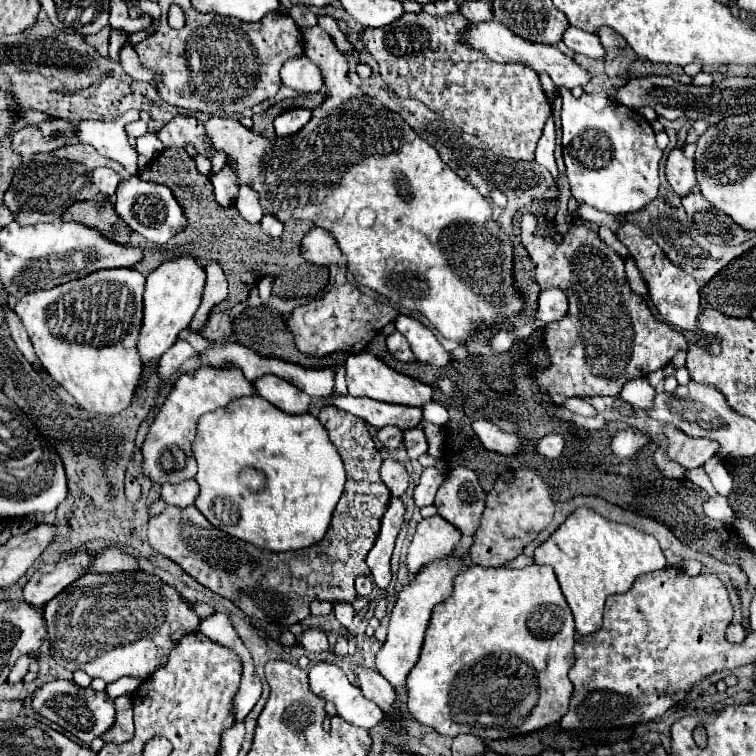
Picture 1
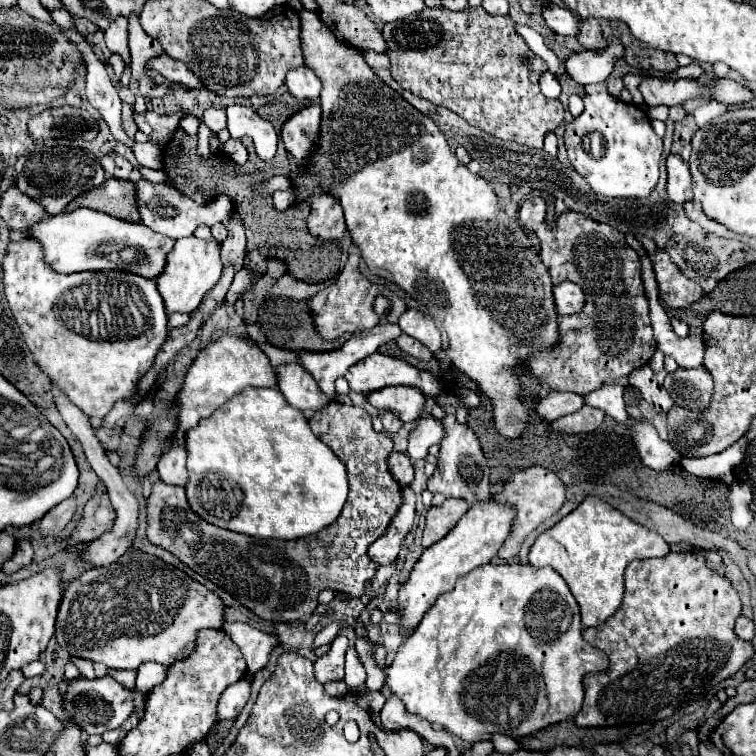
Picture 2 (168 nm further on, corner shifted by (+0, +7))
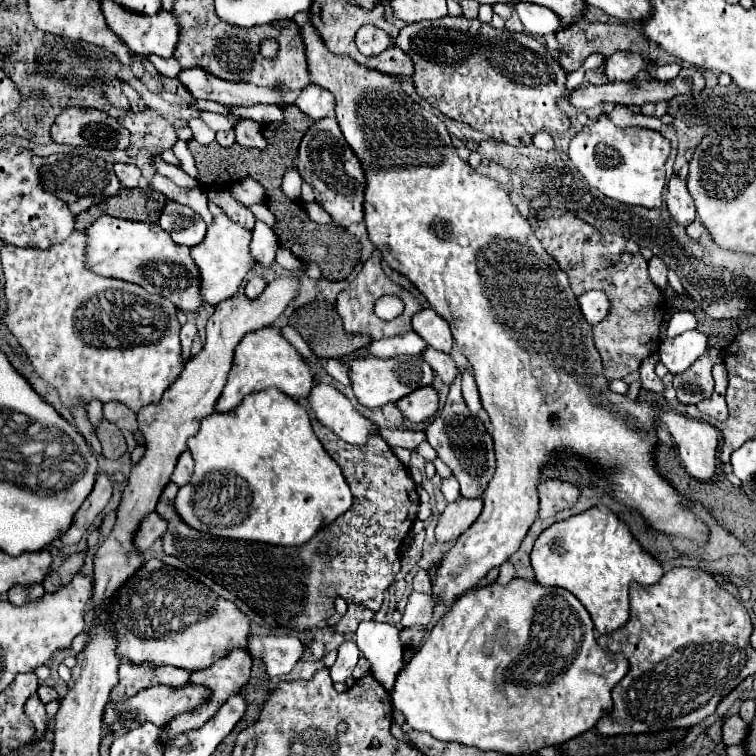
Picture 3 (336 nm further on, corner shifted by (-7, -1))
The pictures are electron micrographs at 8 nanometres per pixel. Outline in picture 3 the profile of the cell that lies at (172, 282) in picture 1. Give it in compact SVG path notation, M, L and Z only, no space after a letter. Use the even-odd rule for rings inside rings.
M210 203L208 209L214 215L216 225L212 225L208 229L204 241L198 243L196 247L192 247L190 253L192 253L194 265L200 271L200 275L198 275L200 277L200 297L206 305L216 307L220 301L234 297L242 279L248 275L248 271L254 265L254 259L248 253L248 243L252 239L252 233L246 231L244 227L240 227L238 223L232 223L216 205Z

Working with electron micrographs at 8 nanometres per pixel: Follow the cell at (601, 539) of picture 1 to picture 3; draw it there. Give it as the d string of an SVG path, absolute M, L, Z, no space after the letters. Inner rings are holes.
M596 505L548 527L536 539L532 567L540 585L564 587L574 593L592 615L594 629L600 635L616 631L628 621L628 585L632 581L652 585L664 575L660 561L646 553L630 533L628 525L604 505Z

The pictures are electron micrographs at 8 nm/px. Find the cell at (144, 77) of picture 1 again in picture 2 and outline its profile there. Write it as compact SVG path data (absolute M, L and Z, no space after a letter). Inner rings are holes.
M161 55L161 57L155 57L153 61L147 63L147 69L155 69L159 71L163 77L171 79L171 81L177 81L181 85L187 85L191 89L203 89L203 81L183 63L183 61L177 61L169 55Z

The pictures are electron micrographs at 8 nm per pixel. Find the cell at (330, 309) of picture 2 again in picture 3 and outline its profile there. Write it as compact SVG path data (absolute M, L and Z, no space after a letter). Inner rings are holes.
M372 255L372 257L364 263L364 267L362 267L362 271L356 275L356 279L354 279L344 291L340 291L338 297L336 297L334 309L338 309L346 333L360 333L360 335L368 335L368 337L372 337L372 339L384 339L384 337L404 335L404 333L408 333L408 331L412 329L412 325L410 325L412 315L422 309L420 303L416 301L416 297L414 297L412 293L404 291L400 285L392 283L392 281L384 275L384 271L382 271L382 267L380 267L380 261L382 261L380 255ZM382 295L398 295L398 297L406 303L404 313L402 313L400 317L396 317L394 321L382 321L382 319L378 319L378 317L374 315L374 303L376 303Z

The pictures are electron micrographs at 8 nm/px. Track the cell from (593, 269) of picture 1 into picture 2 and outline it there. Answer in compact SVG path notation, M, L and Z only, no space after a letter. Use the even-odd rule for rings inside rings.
M529 197L521 203L519 221L533 229L541 241L541 259L549 267L551 277L565 277L585 289L585 309L573 317L561 317L561 341L553 351L539 351L529 361L529 371L539 379L541 385L547 385L555 391L573 391L587 395L599 389L603 383L611 383L623 375L629 375L637 367L647 365L647 361L657 351L653 339L653 329L649 325L649 301L643 291L639 255L627 247L625 237L605 223L597 223L583 213L565 211L555 217L555 225L547 221L547 207L543 197Z

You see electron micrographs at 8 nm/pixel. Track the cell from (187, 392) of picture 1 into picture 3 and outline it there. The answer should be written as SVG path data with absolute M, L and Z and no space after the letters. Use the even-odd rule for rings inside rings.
M264 327L264 329L248 333L238 343L236 353L234 353L234 363L232 363L232 369L228 373L226 387L216 403L216 411L218 413L236 411L246 395L268 389L268 387L276 387L282 393L286 393L288 397L300 399L300 397L306 397L310 393L312 381L314 379L312 379L308 367L302 363L298 351L280 335L280 329Z

